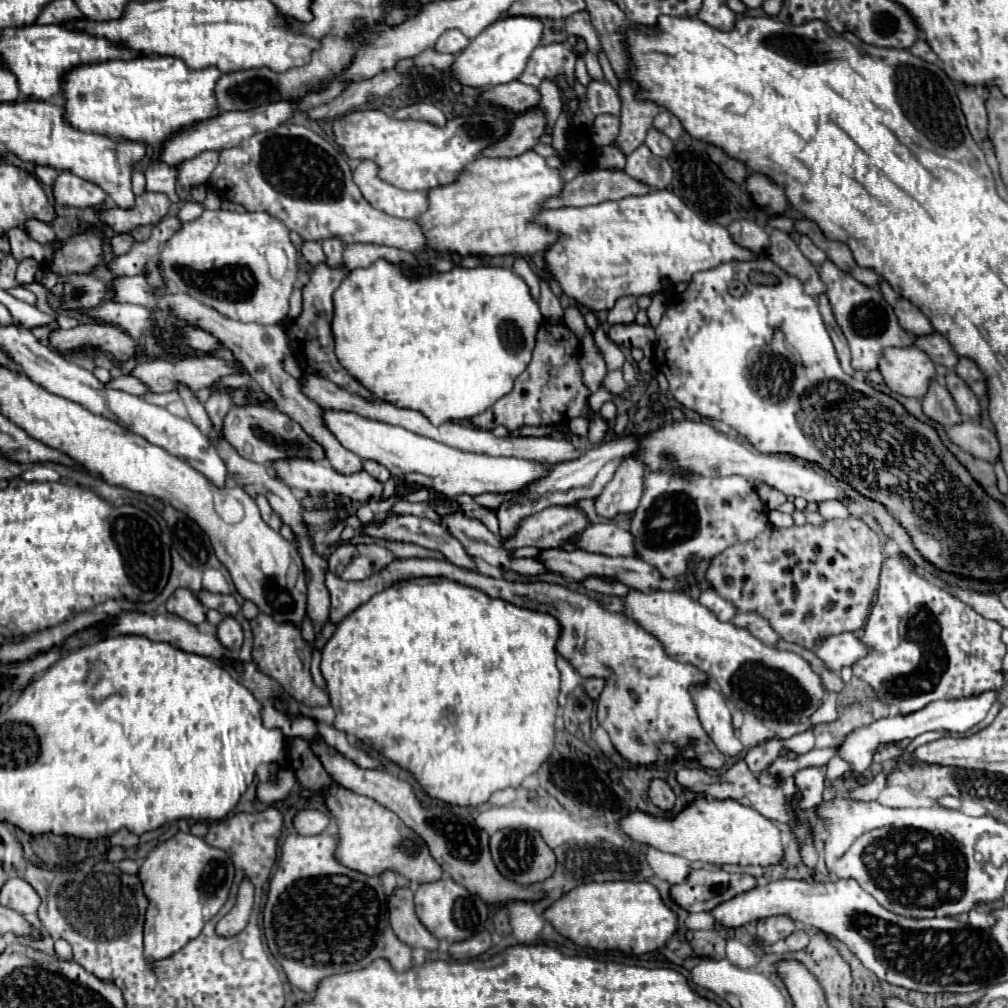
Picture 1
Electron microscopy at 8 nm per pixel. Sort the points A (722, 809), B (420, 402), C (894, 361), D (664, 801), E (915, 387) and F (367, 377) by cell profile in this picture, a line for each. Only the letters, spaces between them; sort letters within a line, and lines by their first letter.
A
B F
C E
D

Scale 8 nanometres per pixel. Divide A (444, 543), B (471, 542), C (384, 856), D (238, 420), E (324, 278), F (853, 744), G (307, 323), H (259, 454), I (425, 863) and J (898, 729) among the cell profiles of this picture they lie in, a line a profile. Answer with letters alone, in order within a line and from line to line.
A
B
C I
D H
E G
F J

